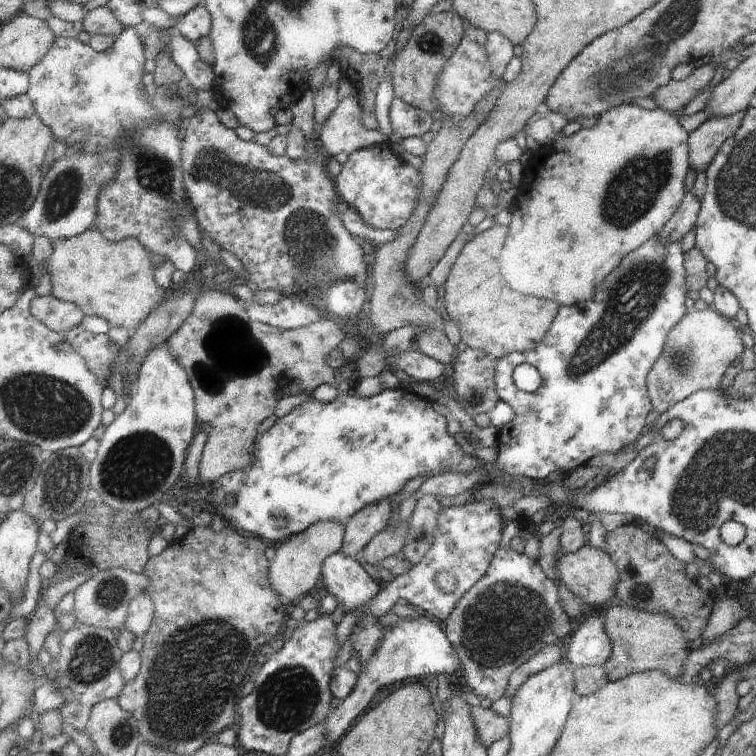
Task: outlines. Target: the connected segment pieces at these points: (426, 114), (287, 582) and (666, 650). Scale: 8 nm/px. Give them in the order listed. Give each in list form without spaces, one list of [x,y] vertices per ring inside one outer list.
[[[400,98],[394,101],[391,117],[396,136],[400,139],[422,137],[428,132],[436,131],[440,126],[429,111],[411,105]]]
[[[320,521],[282,542],[271,564],[271,579],[281,594],[290,600],[292,606],[310,594],[312,588],[316,588],[316,584],[323,578],[326,561],[341,552],[346,535],[347,525],[342,521]]]
[[[623,605],[613,606],[606,614],[605,631],[611,642],[610,658],[603,664],[609,681],[644,671],[660,671],[674,680],[683,676],[689,653],[693,649],[673,616]]]

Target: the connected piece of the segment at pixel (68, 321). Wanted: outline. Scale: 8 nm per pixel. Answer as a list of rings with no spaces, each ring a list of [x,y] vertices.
[[[54,293],[37,295],[33,305],[34,316],[56,332],[67,334],[83,324],[87,314],[84,309],[72,301],[58,298]]]

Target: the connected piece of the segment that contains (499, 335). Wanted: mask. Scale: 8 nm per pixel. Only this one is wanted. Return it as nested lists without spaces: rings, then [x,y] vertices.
[[[496,224],[473,236],[456,257],[451,273],[442,285],[444,313],[455,322],[461,336],[461,346],[484,351],[497,359],[510,353],[523,353],[525,350],[536,348],[546,332],[549,332],[557,310],[560,308],[554,301],[518,294],[505,282],[497,257],[503,250],[504,243],[508,241],[508,233],[508,227]]]

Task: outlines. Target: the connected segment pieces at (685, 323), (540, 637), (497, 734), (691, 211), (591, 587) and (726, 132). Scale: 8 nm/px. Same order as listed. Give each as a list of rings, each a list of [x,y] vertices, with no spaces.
[[[713,306],[701,311],[692,310],[682,317],[682,320],[670,330],[663,351],[647,374],[646,386],[653,409],[662,414],[696,391],[720,389],[720,381],[726,369],[738,362],[745,348],[740,338],[740,331],[741,327],[736,322],[720,315]]]
[[[497,548],[487,571],[454,605],[452,616],[446,621],[447,631],[458,656],[465,666],[461,683],[474,694],[492,702],[502,698],[509,687],[509,679],[519,666],[537,655],[544,647],[565,644],[574,631],[575,622],[566,614],[559,597],[560,587],[542,572],[540,565],[525,553],[514,549]]]
[[[481,705],[471,706],[469,708],[476,725],[478,740],[488,747],[496,740],[500,740],[506,734],[509,734],[509,719],[505,718],[491,708],[484,708]]]
[[[691,192],[684,195],[674,216],[663,226],[659,239],[663,243],[682,240],[694,228],[700,207],[701,201],[697,200]]]
[[[586,544],[578,552],[560,554],[559,575],[564,583],[584,604],[594,607],[610,600],[615,595],[615,588],[619,581],[619,572],[614,561],[604,550]]]
[[[745,111],[729,117],[708,119],[688,137],[690,170],[705,172],[725,140],[738,132]]]

